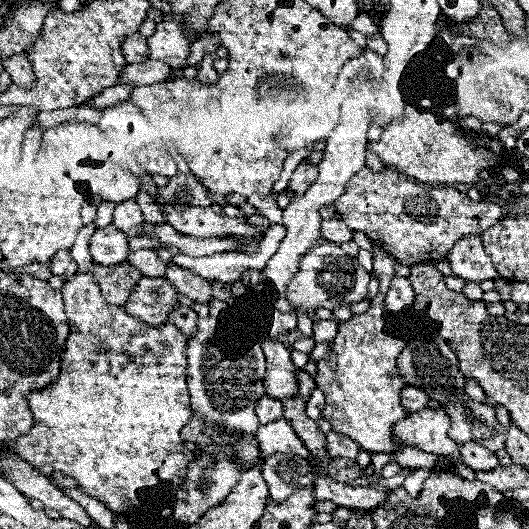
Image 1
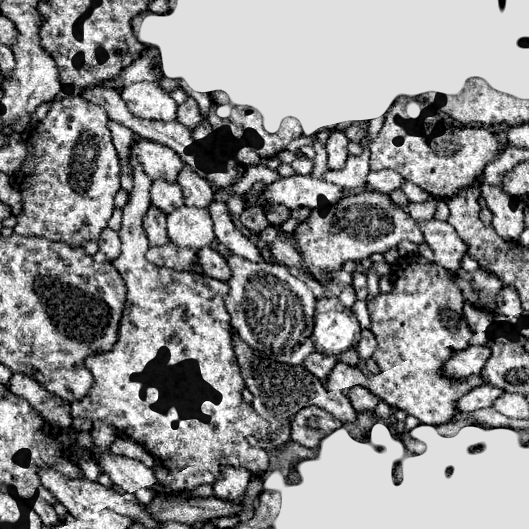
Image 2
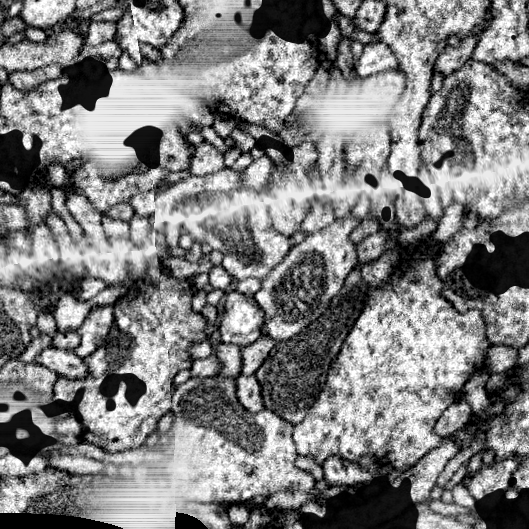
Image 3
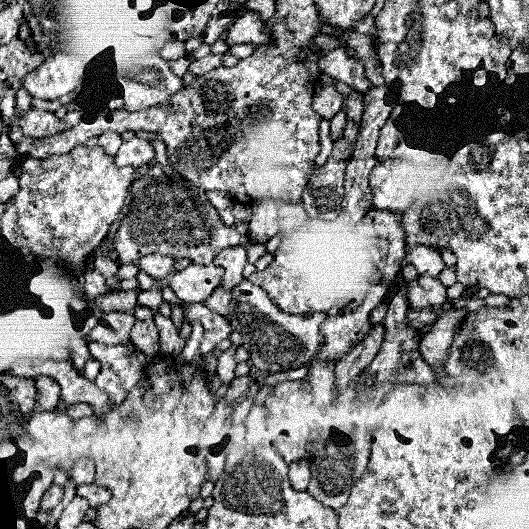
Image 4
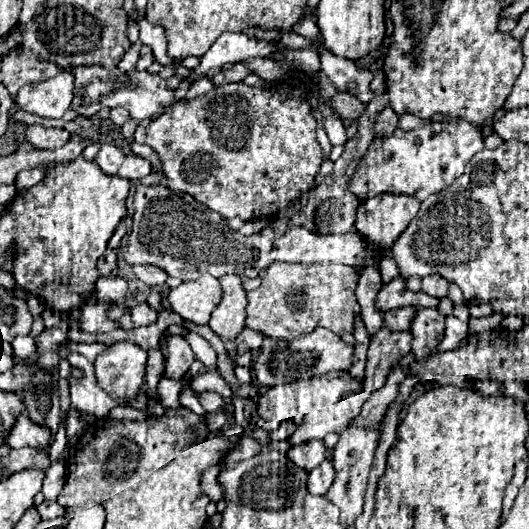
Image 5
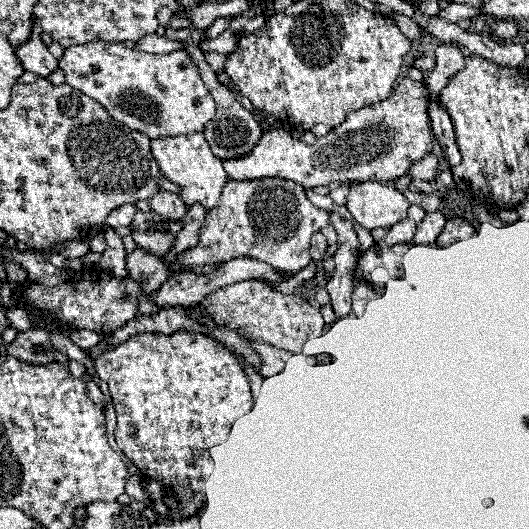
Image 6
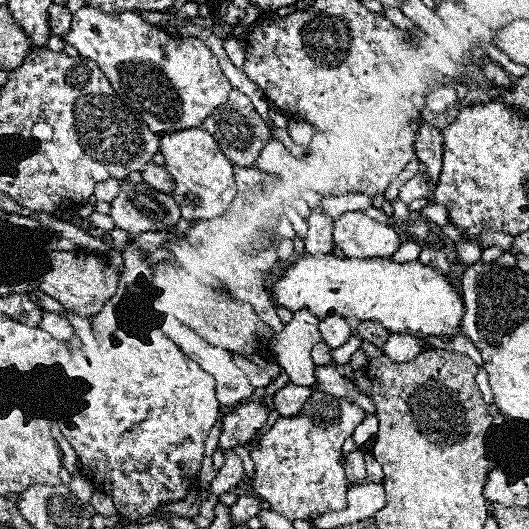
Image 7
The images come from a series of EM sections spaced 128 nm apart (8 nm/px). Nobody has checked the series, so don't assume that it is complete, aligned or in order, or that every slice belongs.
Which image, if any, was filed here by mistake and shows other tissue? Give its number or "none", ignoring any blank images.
none

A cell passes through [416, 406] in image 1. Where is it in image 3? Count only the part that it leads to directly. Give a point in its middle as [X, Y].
[93, 333]

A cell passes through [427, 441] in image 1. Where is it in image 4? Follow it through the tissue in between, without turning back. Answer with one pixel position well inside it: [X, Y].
[53, 428]

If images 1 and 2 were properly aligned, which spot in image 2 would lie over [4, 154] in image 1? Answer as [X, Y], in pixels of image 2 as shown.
[11, 131]

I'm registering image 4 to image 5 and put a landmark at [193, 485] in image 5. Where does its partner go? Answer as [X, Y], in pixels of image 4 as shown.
[176, 482]

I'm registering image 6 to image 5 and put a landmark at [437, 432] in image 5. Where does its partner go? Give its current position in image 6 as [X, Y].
[182, 368]

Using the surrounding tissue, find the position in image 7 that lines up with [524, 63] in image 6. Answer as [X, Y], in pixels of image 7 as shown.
[515, 104]

